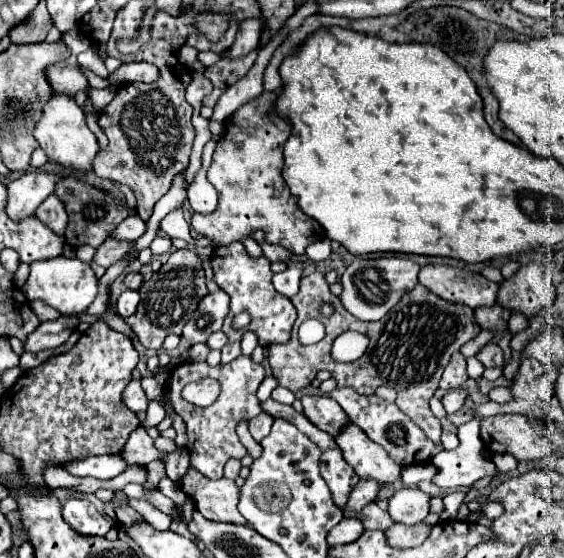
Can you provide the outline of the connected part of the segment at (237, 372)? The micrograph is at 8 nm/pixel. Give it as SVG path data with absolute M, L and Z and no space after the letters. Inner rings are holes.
M238 356L236 360L232 360L230 364L224 364L224 366L222 364L208 366L206 362L198 362L198 364L196 362L182 362L170 370L170 378L166 382L166 394L168 394L172 408L176 410L176 414L182 416L182 420L186 424L186 434L188 434L186 448L190 452L190 466L196 472L204 474L206 478L222 478L224 464L230 458L240 460L248 454L248 450L238 440L236 426L238 426L238 422L250 420L262 412L260 402L256 400L256 390L258 390L260 382L264 380L264 376L266 376L266 370L260 364L252 362L250 356ZM204 376L216 378L220 382L222 394L218 396L218 400L208 408L198 408L190 402L184 402L180 398L180 390L184 388L184 384L194 382L196 378L204 378Z

